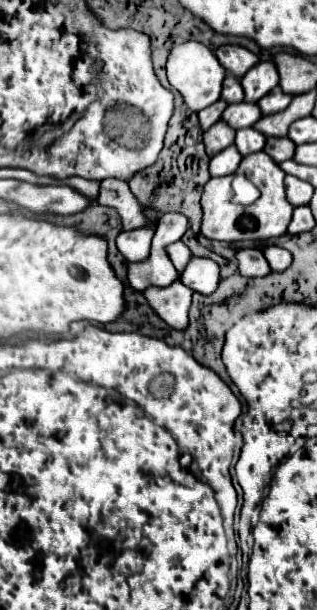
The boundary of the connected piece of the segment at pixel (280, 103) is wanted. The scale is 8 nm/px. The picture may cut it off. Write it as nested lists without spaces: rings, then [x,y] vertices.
[[[274,87],[274,91],[270,91],[262,101],[258,101],[258,105],[262,107],[264,115],[272,115],[272,113],[280,113],[284,111],[292,101],[292,95],[284,93],[280,87]]]

